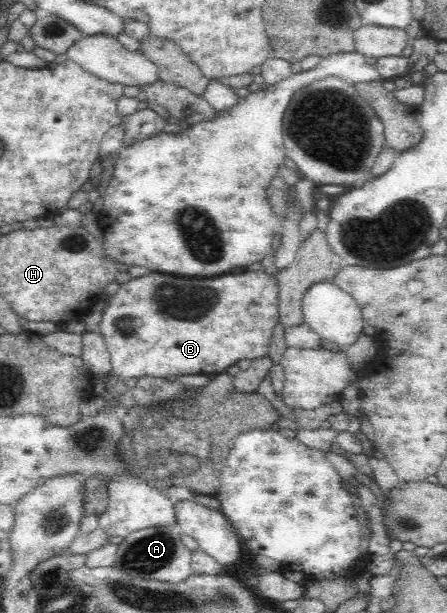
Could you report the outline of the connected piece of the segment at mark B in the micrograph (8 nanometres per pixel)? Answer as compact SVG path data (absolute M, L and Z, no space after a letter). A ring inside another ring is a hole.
M264 270L257 272L245 272L243 274L223 274L217 278L179 278L179 275L167 276L165 273L153 272L141 276L133 277L128 281L121 283L119 290L115 291L109 298L108 305L102 312L102 321L100 322L100 333L104 336L107 350L110 354L110 361L112 362L112 372L121 376L121 378L141 378L144 376L163 377L167 376L177 377L182 374L204 374L213 375L216 373L223 373L226 368L233 366L235 362L243 360L253 360L253 358L261 358L269 352L269 340L271 340L271 332L273 327L277 324L277 319L280 318L278 313L279 287L277 287L278 279L269 276Z

